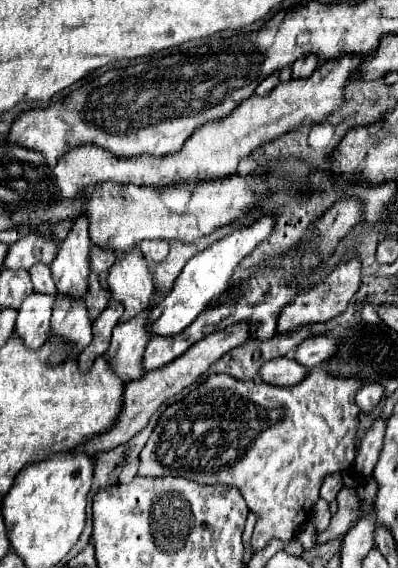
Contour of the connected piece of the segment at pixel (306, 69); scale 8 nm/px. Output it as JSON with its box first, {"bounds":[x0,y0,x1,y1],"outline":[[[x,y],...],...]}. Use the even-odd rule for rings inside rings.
{"bounds":[292,55,320,79],"outline":[[[306,55],[302,59],[298,59],[294,65],[292,65],[292,77],[294,79],[300,79],[300,77],[310,77],[314,73],[314,69],[318,67],[320,59],[318,55]]]}

